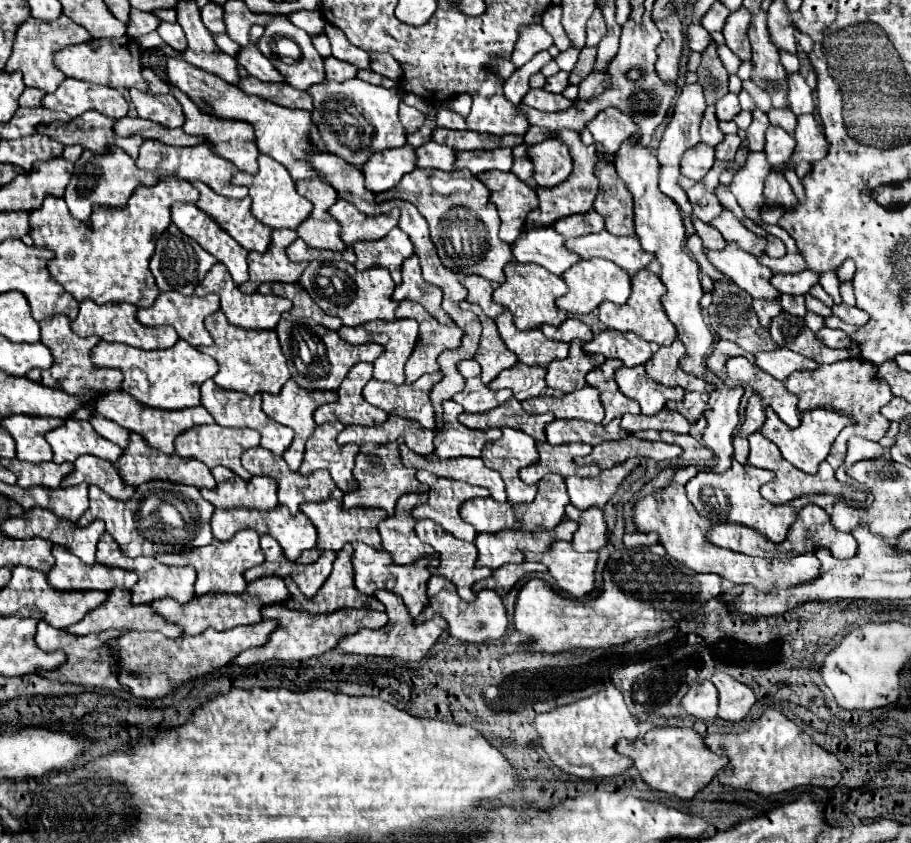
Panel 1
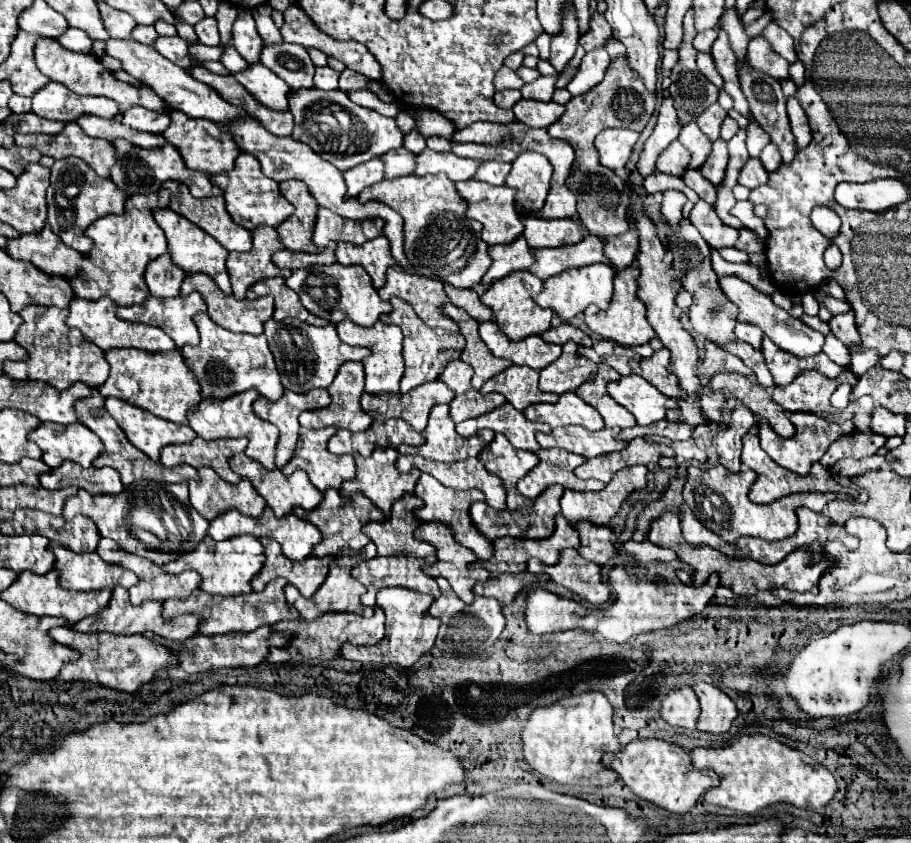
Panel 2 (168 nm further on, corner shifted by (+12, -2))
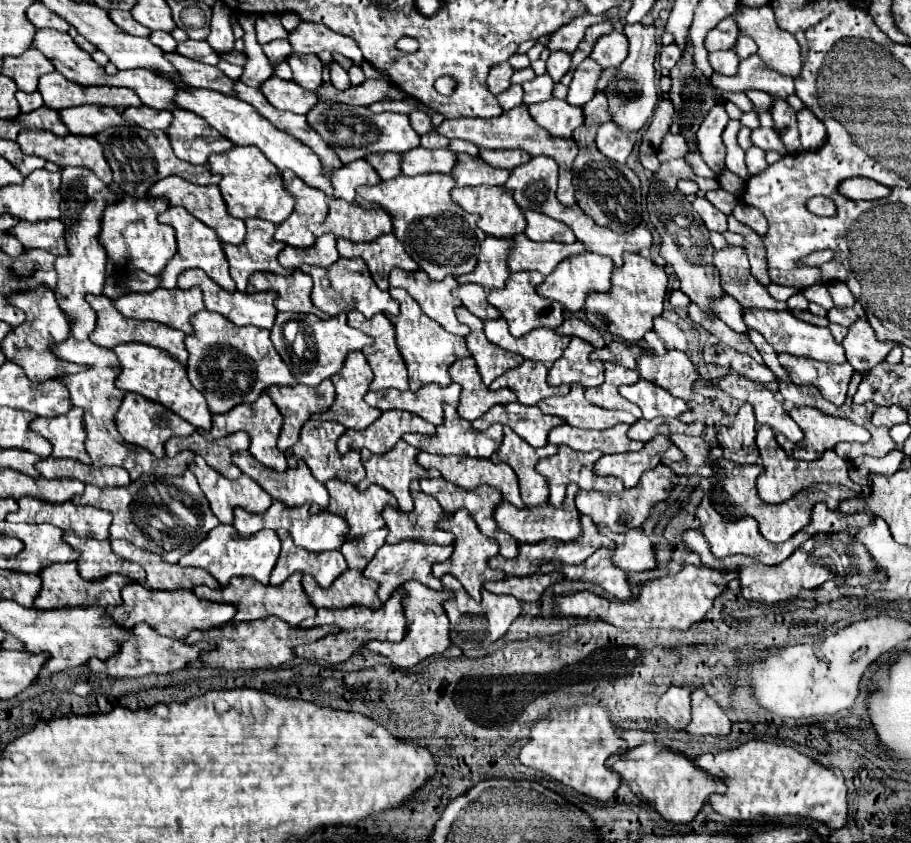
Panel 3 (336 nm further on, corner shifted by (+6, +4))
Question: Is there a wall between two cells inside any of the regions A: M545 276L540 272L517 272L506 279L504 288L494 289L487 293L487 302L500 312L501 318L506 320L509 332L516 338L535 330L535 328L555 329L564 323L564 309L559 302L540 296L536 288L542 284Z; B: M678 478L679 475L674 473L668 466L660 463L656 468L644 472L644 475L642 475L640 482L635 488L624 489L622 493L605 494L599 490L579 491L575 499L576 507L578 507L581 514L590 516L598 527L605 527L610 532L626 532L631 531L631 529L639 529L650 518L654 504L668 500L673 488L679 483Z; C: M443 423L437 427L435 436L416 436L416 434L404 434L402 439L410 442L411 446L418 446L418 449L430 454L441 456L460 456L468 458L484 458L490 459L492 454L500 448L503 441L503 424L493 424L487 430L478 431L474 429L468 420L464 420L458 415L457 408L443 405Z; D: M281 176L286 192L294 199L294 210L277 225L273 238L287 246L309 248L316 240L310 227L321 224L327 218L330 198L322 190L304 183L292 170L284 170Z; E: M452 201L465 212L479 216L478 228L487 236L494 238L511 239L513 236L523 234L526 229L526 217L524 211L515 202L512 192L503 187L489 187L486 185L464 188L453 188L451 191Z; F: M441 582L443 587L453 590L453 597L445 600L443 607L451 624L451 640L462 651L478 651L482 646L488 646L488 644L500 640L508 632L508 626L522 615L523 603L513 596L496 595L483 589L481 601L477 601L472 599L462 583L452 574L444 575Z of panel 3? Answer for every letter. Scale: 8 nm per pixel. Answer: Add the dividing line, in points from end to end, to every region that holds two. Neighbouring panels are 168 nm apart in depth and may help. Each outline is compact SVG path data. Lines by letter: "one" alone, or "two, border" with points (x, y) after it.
A: one
B: one
C: one
D: one
E: one
F: one

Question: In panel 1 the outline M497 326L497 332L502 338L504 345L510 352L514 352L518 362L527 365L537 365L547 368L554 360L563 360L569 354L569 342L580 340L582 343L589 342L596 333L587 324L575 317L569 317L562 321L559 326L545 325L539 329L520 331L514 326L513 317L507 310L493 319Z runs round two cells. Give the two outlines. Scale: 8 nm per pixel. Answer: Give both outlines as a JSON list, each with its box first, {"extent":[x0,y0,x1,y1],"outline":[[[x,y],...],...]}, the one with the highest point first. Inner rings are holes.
[{"extent":[493,310,569,368],"outline":[[[507,310],[500,313],[499,316],[493,319],[497,326],[497,332],[502,338],[504,345],[510,352],[514,352],[518,362],[527,365],[537,365],[547,368],[554,360],[563,360],[569,354],[569,343],[552,340],[542,333],[539,329],[520,331],[517,326],[514,326],[513,317]]]},{"extent":[539,317,596,343],"outline":[[[569,317],[562,321],[559,326],[545,325],[539,328],[544,335],[559,342],[572,342],[580,340],[582,343],[589,342],[596,333],[587,324],[575,317]]]}]

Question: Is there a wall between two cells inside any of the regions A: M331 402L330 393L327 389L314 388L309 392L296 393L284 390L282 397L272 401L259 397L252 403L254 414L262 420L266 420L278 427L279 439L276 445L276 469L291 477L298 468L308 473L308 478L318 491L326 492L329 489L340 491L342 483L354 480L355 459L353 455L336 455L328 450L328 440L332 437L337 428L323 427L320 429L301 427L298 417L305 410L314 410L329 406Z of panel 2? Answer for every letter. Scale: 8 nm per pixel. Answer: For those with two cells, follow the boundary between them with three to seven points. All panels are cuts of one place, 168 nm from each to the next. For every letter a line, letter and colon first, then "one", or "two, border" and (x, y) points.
A: two, border (301, 427), (298, 430), (292, 457), (281, 470)

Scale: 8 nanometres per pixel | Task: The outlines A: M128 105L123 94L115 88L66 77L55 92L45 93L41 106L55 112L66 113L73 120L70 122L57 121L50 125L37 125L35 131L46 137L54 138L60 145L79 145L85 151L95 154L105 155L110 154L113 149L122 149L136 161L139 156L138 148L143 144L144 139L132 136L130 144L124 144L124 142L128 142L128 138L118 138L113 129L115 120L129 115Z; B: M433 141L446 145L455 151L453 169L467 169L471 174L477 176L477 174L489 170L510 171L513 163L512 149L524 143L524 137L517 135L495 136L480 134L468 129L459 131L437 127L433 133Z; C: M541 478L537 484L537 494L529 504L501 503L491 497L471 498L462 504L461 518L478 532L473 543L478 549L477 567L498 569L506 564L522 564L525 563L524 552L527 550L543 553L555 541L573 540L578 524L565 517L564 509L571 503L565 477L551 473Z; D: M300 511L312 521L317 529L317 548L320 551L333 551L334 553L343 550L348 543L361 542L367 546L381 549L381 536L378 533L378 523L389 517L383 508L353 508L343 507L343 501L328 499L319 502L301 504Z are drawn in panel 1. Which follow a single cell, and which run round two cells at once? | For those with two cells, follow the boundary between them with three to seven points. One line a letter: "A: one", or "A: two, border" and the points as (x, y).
A: two, border (73, 119), (88, 110), (98, 111), (115, 119)
B: two, border (513, 148), (495, 147), (491, 149), (455, 151)
C: two, border (565, 517), (549, 530), (539, 528), (527, 531), (507, 528), (478, 533)
D: one

